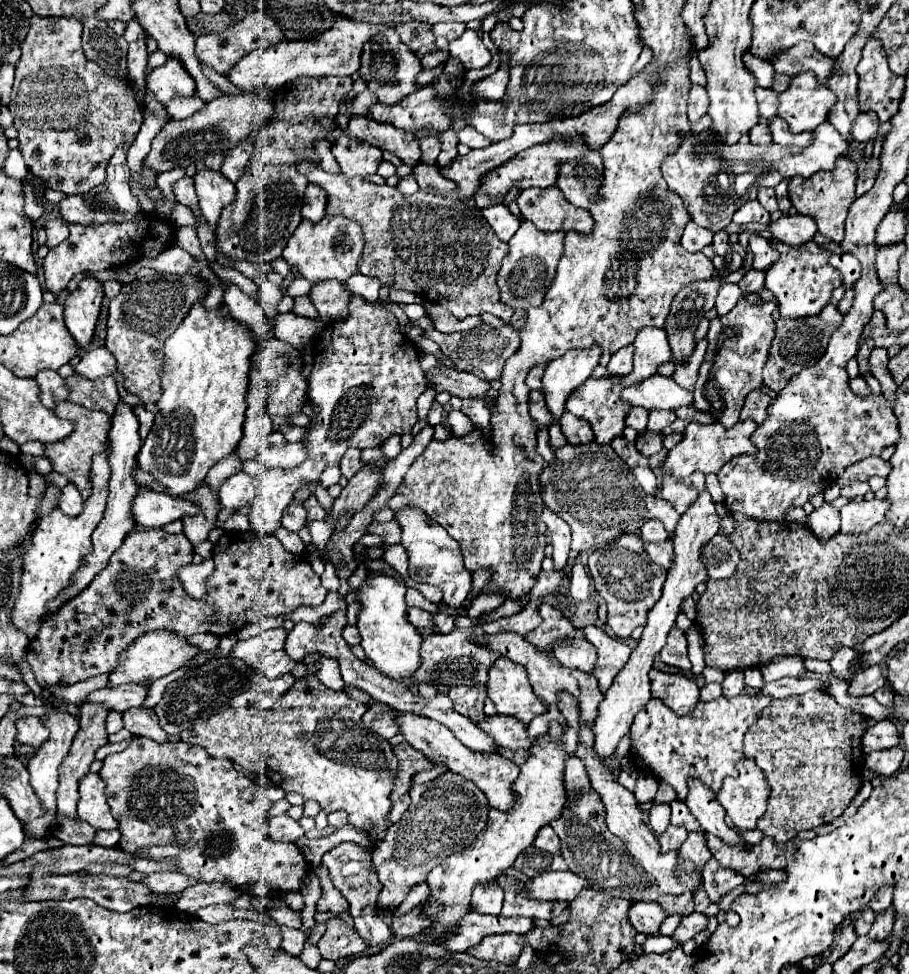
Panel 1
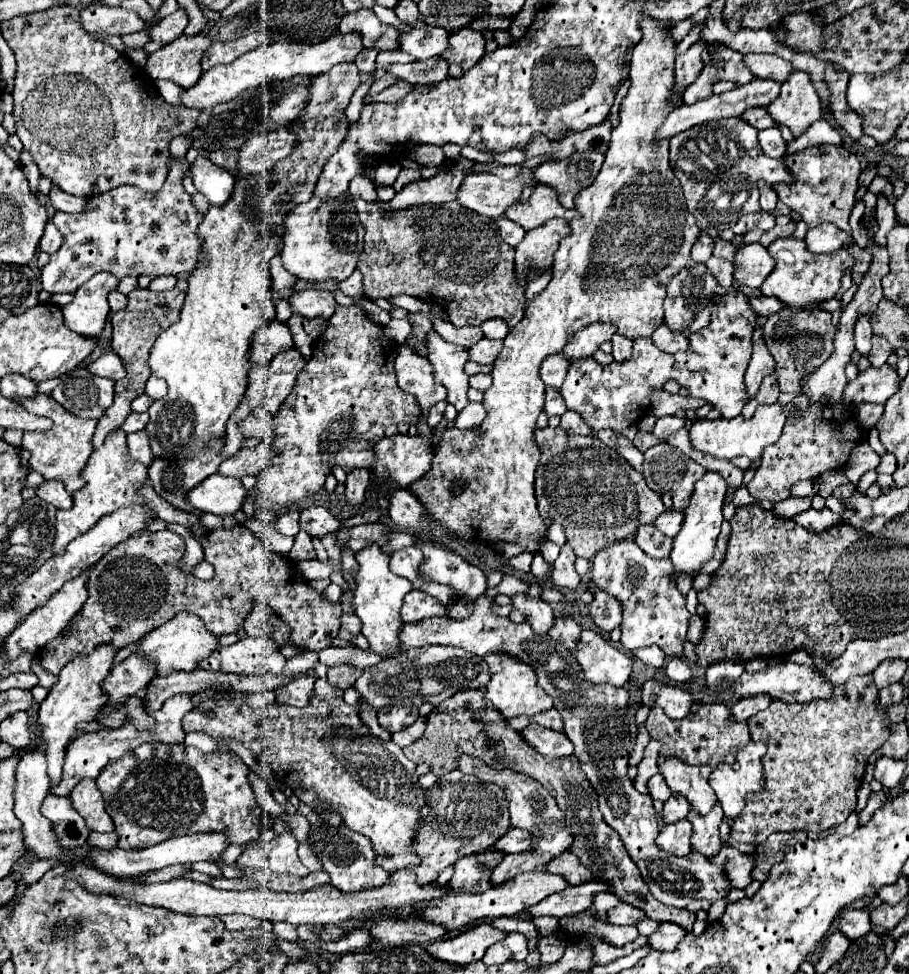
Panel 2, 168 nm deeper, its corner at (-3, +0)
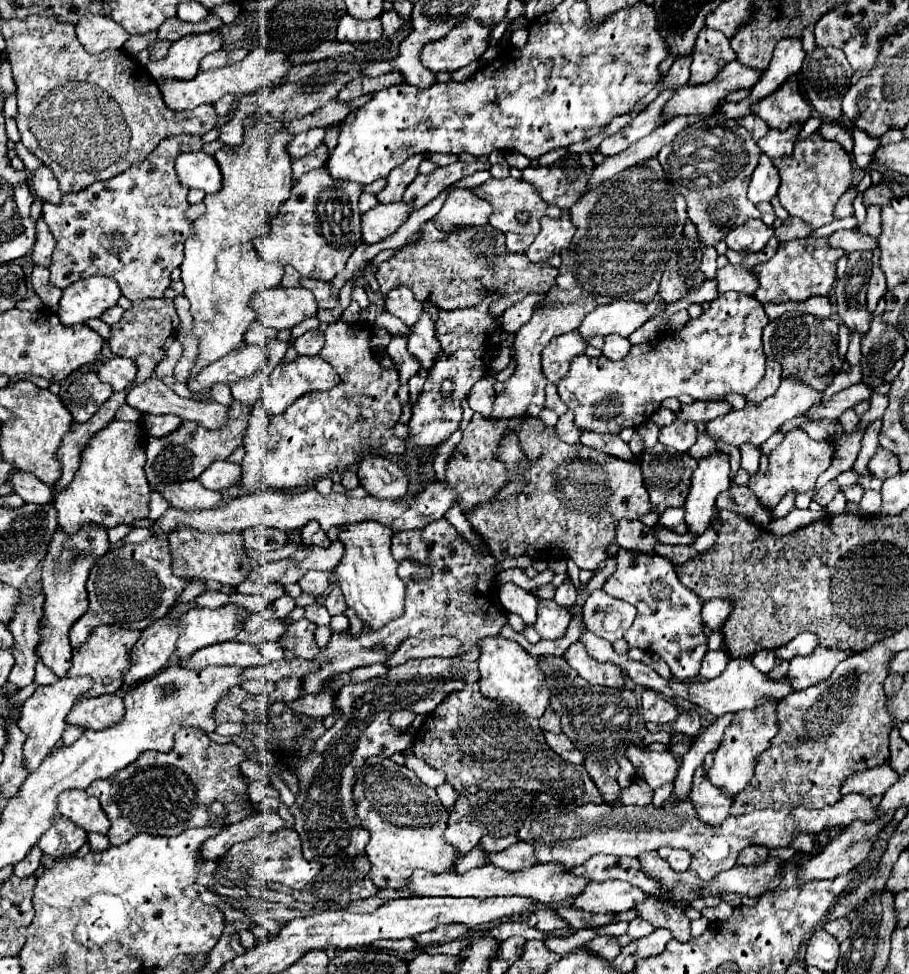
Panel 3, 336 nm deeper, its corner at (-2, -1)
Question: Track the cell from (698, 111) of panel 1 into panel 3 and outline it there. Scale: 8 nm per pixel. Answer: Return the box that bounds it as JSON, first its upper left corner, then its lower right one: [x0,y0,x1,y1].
[689,29,737,85]

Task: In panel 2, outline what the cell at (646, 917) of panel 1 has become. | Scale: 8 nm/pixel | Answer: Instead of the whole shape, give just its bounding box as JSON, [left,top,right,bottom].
[608,902,646,924]

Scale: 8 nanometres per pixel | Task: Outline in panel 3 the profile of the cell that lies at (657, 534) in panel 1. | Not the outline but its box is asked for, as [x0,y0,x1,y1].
[659,507,687,533]

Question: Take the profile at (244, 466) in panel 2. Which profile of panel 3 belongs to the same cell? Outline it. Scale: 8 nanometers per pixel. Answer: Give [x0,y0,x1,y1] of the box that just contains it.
[201,461,241,489]

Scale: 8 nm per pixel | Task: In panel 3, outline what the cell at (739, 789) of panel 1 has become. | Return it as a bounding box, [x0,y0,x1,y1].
[707,701,779,795]

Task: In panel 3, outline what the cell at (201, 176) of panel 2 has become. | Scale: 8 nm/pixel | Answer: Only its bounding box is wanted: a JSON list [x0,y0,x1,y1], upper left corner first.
[175,153,221,193]

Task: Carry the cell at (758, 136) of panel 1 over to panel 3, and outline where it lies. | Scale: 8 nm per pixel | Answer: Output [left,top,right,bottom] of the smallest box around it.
[759,125,799,159]

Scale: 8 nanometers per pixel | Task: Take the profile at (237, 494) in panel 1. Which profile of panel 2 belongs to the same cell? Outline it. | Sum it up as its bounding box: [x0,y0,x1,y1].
[188,474,246,514]

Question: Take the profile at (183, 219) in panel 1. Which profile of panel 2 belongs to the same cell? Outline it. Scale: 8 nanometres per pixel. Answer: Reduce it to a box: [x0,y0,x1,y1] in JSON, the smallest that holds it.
[146,174,276,458]

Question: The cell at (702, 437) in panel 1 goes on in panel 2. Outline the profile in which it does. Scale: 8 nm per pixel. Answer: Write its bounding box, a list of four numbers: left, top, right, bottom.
[690,404,786,460]

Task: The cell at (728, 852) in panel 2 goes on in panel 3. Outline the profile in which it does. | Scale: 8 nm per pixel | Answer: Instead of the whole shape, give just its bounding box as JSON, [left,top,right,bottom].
[737,845,769,865]

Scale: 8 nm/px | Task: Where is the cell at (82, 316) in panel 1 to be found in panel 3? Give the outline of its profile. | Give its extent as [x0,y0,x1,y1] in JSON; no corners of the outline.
[57,277,119,325]

